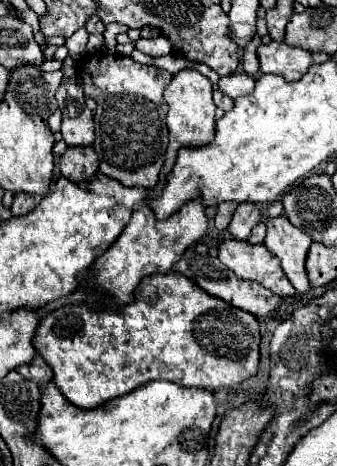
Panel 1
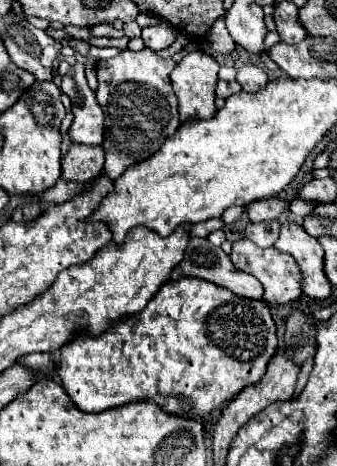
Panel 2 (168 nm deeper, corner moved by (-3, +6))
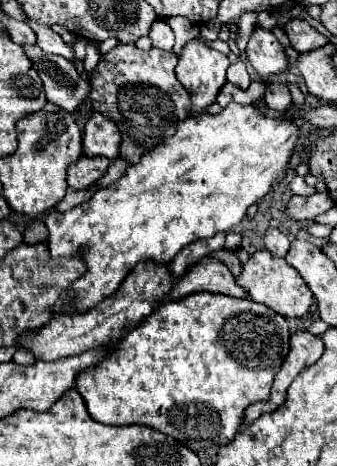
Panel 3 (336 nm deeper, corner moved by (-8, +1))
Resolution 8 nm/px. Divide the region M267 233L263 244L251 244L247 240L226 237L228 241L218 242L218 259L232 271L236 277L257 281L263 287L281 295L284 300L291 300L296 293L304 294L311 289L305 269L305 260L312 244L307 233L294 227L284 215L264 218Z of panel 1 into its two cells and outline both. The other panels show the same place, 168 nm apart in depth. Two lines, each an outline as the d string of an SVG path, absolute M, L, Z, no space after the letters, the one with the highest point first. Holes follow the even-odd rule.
M284 215L264 218L267 233L263 245L281 263L284 274L297 293L304 294L311 289L305 269L305 260L312 244L307 233L294 227Z
M226 237L228 241L218 242L218 259L236 277L257 281L263 287L291 300L296 288L282 270L281 263L263 244L251 244L247 240Z

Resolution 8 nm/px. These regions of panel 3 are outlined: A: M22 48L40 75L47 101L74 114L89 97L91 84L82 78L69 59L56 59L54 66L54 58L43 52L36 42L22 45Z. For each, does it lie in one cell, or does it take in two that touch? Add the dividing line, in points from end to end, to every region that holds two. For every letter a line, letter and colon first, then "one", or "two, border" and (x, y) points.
A: one

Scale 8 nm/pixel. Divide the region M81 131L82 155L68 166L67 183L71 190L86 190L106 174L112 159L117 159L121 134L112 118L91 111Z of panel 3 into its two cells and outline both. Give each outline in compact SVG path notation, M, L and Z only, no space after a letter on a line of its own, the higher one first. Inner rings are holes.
M93 110L87 119L81 131L82 153L89 157L104 156L110 161L117 159L121 134L116 122Z
M82 153L78 161L68 166L67 183L71 190L86 190L106 174L110 165L109 158L104 156L89 157Z

